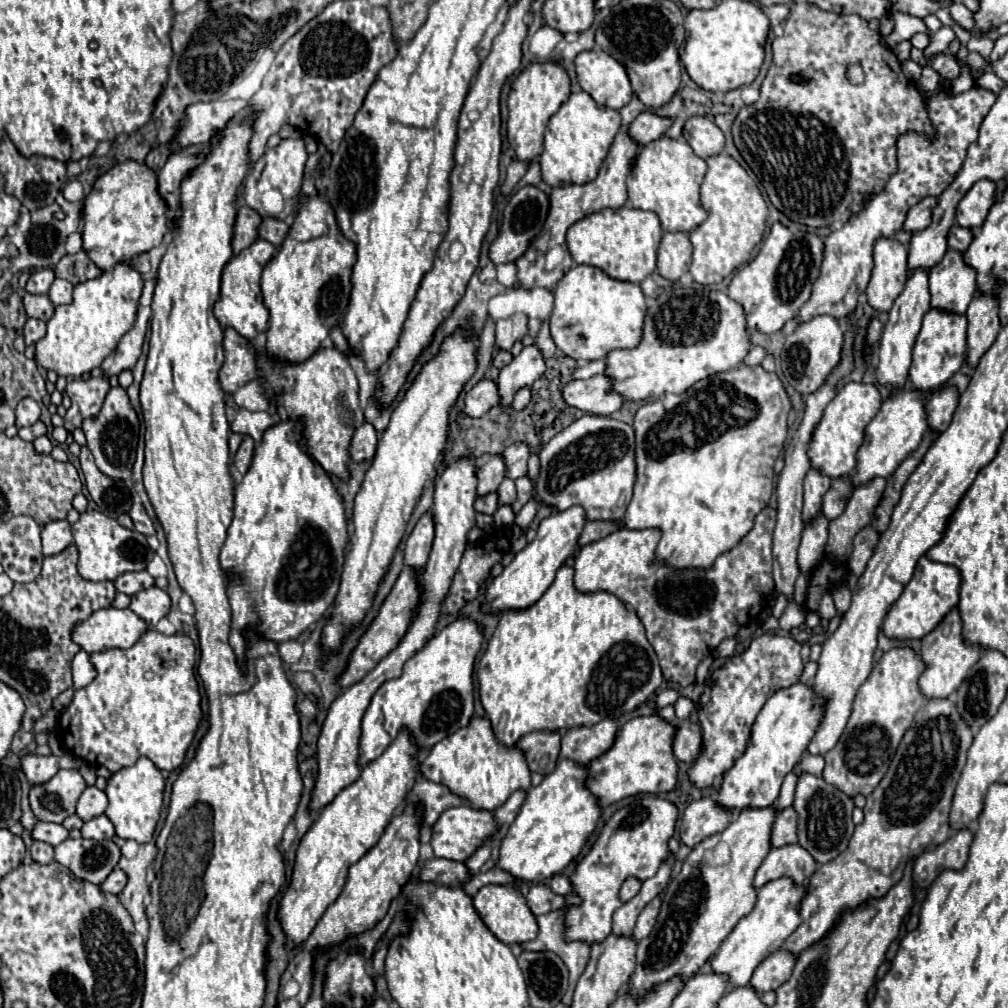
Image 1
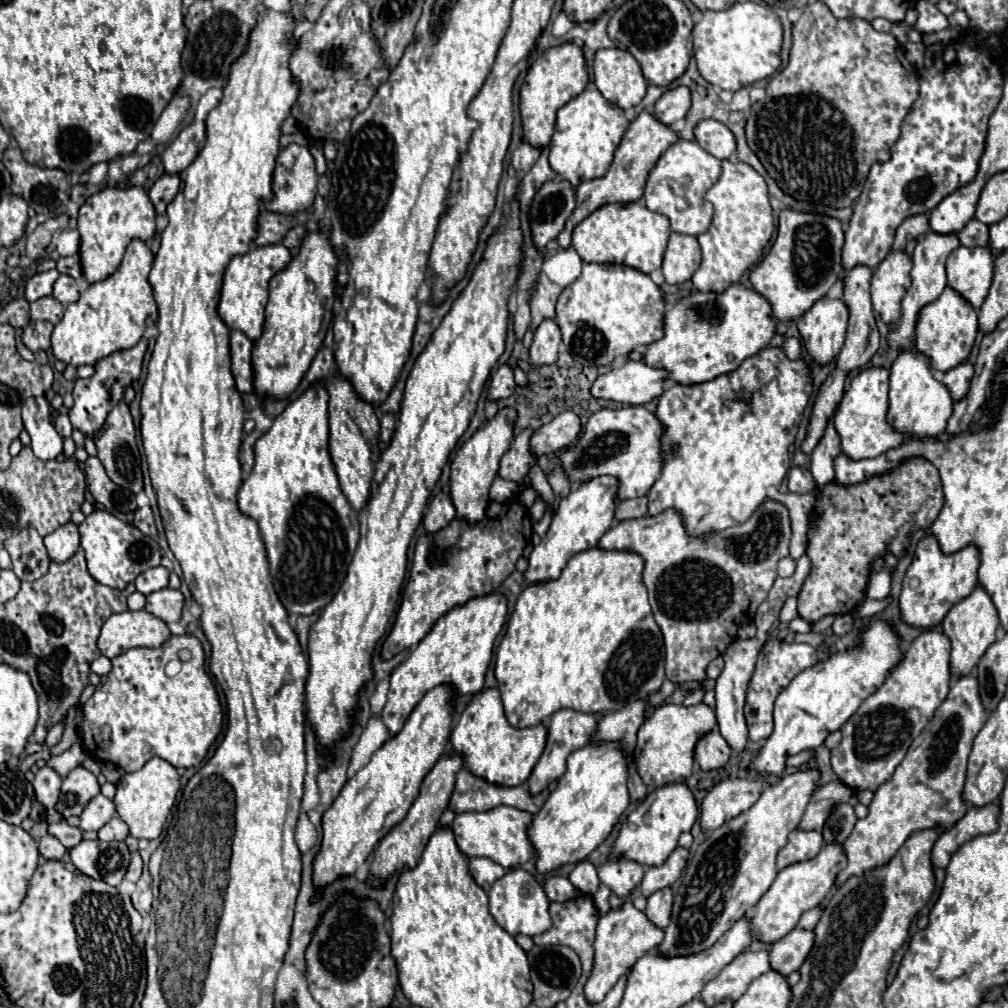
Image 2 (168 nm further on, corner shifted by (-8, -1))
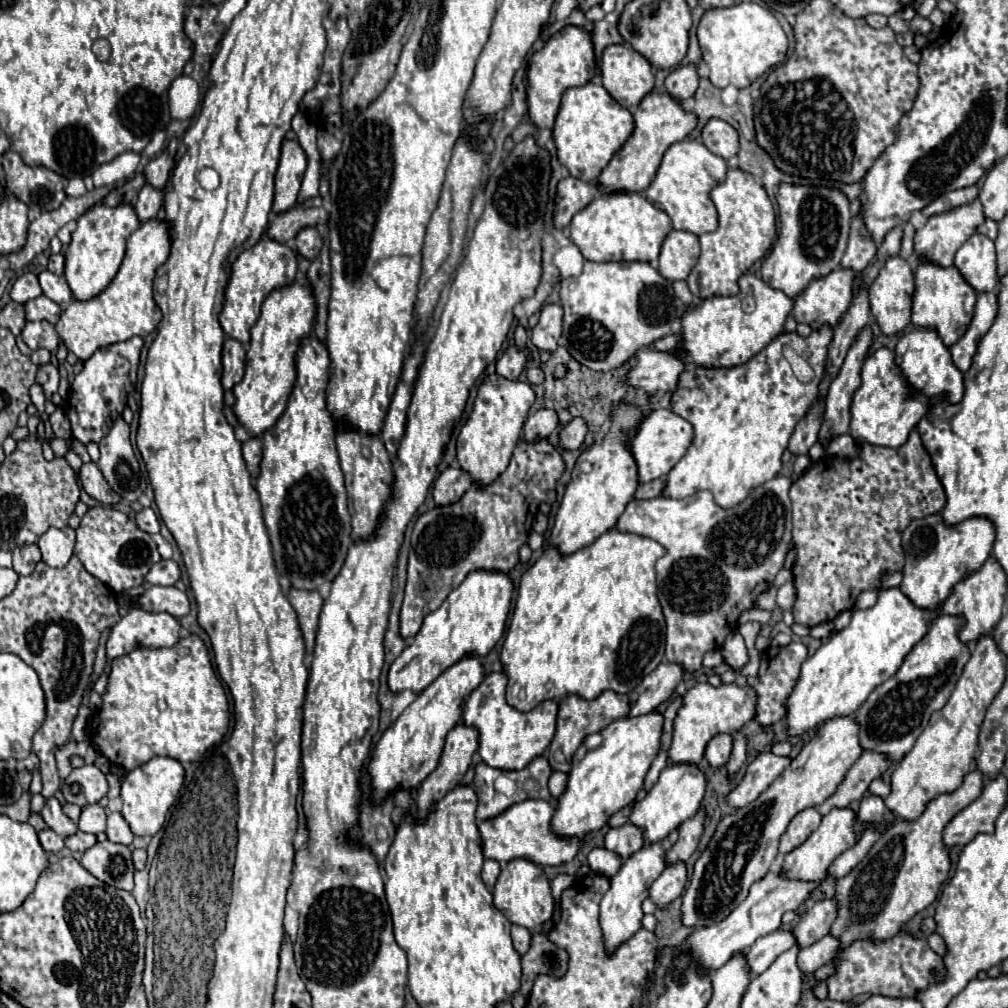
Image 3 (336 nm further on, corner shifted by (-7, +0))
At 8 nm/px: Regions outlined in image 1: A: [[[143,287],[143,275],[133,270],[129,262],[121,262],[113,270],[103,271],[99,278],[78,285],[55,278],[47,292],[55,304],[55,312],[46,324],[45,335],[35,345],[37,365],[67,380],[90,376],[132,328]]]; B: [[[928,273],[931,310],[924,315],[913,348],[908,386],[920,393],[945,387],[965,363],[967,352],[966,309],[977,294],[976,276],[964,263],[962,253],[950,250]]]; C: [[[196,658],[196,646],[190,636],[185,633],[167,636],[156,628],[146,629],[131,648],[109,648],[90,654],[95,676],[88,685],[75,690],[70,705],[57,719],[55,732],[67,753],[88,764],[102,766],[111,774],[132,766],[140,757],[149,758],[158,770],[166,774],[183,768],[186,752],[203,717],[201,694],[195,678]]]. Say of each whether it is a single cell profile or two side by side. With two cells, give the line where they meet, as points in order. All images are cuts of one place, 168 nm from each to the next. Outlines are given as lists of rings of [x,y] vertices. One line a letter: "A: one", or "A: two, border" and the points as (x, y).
A: two, border (75, 285), (72, 288), (71, 301), (67, 304), (55, 306)
B: two, border (931, 309), (934, 308), (964, 315)
C: one

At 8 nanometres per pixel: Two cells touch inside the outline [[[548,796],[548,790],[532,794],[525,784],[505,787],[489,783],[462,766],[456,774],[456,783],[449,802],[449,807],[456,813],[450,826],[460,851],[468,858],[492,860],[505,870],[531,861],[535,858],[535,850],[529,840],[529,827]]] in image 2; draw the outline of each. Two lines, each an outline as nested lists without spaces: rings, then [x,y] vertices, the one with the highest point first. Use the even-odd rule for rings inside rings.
[[[462,766],[456,774],[456,783],[449,807],[457,814],[488,811],[500,805],[507,805],[536,815],[548,800],[548,796],[548,790],[532,794],[525,784],[505,787],[489,783]]]
[[[500,805],[488,811],[457,813],[450,826],[460,851],[468,858],[489,859],[509,870],[535,858],[535,850],[528,836],[533,817],[534,814],[523,809]]]

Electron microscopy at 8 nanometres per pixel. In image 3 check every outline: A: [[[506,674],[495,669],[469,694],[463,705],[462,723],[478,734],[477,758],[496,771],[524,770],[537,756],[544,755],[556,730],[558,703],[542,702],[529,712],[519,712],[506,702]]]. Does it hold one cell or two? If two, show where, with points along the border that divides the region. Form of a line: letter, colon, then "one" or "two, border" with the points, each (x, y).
A: one

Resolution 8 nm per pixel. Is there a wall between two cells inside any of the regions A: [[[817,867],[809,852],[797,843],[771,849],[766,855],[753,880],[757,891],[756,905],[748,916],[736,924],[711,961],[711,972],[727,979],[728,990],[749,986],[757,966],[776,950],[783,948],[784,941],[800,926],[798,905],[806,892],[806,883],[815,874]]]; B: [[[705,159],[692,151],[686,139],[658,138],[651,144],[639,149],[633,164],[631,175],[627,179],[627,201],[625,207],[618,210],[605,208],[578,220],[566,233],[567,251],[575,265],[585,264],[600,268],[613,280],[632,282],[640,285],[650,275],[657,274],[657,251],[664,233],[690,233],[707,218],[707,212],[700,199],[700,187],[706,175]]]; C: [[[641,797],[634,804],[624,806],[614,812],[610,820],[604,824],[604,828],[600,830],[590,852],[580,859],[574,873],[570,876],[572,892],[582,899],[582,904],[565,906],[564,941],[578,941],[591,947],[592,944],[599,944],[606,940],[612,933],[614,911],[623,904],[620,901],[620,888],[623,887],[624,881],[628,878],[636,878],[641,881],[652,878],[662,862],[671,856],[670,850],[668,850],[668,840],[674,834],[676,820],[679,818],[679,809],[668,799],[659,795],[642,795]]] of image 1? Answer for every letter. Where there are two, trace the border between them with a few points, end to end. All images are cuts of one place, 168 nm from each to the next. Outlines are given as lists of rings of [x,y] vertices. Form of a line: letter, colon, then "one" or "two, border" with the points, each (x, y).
A: two, border (804, 886), (796, 885), (787, 877), (781, 876), (778, 879), (767, 881), (756, 890)
B: two, border (629, 205), (653, 211), (665, 232)
C: one

